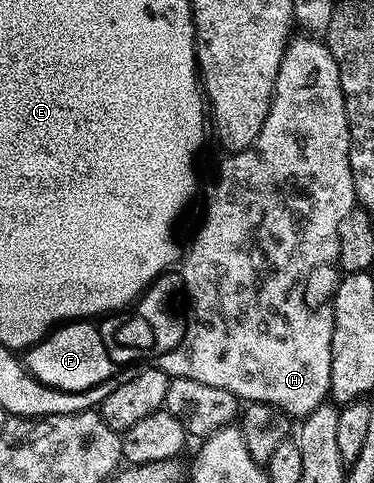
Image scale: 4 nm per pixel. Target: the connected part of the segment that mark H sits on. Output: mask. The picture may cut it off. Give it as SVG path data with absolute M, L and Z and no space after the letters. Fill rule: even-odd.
M302 34L306 36L293 35L288 41L288 45L284 47L282 54L282 62L278 66L278 78L276 85L272 91L272 105L266 114L266 122L262 126L262 130L258 134L258 138L250 148L245 148L243 152L234 152L225 155L224 161L220 164L220 173L216 176L216 181L212 184L212 193L208 196L208 209L204 212L204 225L196 232L196 237L192 240L192 245L188 248L188 253L183 253L182 264L184 260L184 276L182 275L182 292L186 297L186 323L182 328L180 341L169 348L168 351L159 353L155 357L155 367L161 368L169 378L190 378L194 382L206 382L206 386L218 386L218 390L230 390L230 394L234 394L237 398L244 402L255 402L257 404L272 404L275 408L281 408L293 418L303 418L309 416L318 405L325 403L329 399L330 393L330 362L332 361L332 331L334 330L334 318L332 317L332 299L336 293L336 285L340 283L342 276L338 271L340 263L340 255L338 254L338 226L342 222L342 218L346 218L346 214L350 214L350 210L357 207L358 201L356 191L354 190L354 178L350 170L350 130L348 129L348 115L346 114L346 106L344 105L344 95L342 94L342 82L340 81L340 71L338 70L338 62L334 62L334 54L328 48L327 43L323 39L317 38L312 34Z

